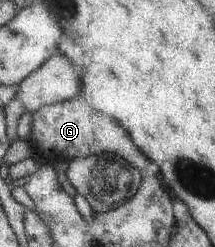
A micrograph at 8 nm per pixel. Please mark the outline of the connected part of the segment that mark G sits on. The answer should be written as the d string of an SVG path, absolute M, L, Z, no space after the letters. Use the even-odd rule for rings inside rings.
M81 95L41 106L32 116L33 126L29 141L33 143L33 153L41 155L47 161L46 164L54 165L54 162L61 160L70 162L109 152L127 159L137 170L145 169L149 165L149 159L133 145L127 131L115 119L101 115L101 111L88 104Z

